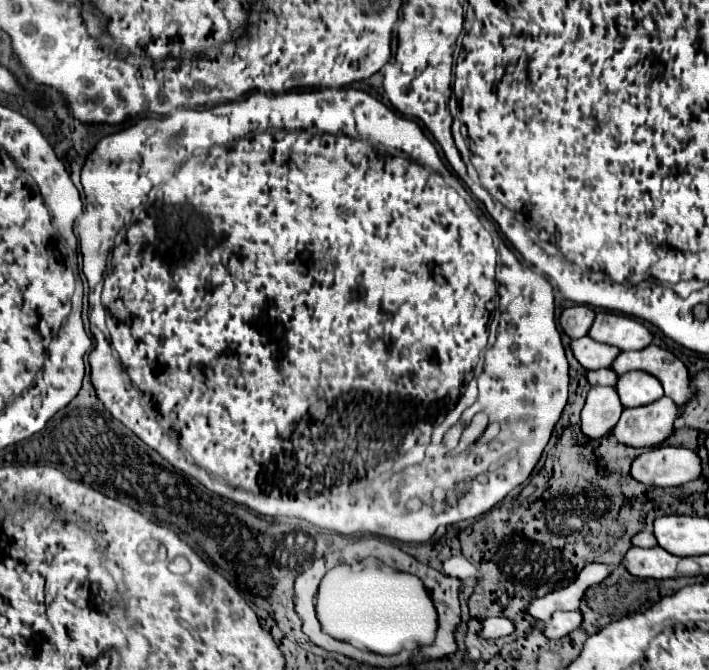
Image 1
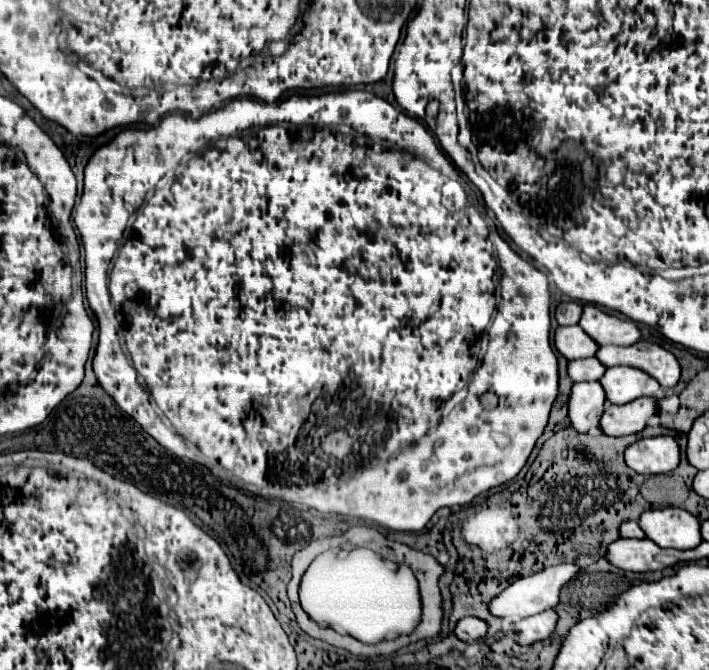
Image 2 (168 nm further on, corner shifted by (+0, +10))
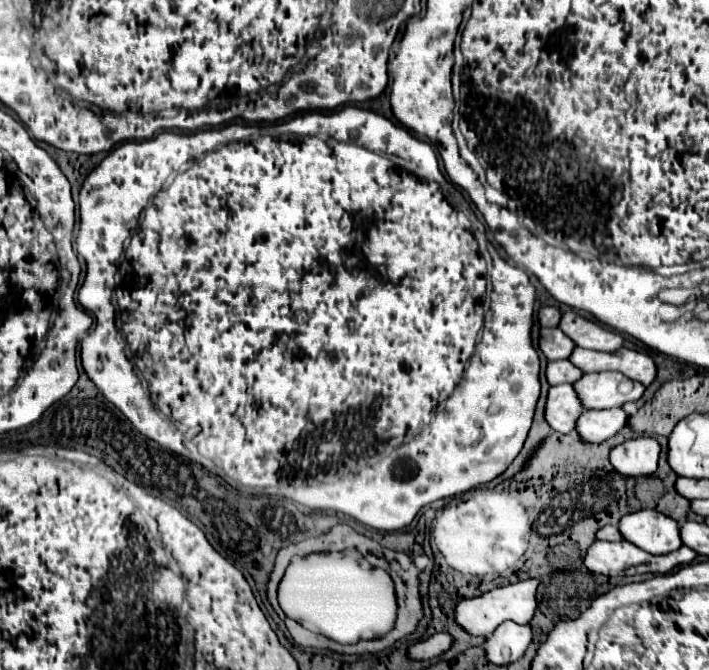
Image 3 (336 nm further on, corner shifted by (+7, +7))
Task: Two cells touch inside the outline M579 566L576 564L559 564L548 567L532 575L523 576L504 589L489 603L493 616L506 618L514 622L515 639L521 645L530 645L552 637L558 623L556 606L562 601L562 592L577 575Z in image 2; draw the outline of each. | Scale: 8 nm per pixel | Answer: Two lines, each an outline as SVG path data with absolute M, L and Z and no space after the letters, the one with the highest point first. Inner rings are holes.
M559 564L548 567L532 575L523 576L513 584L504 589L501 593L489 603L489 610L493 616L506 618L510 622L516 623L527 616L540 614L540 611L555 609L562 601L562 592L577 575L579 575L579 566L576 564Z
M555 609L540 611L540 614L527 616L514 623L515 639L521 645L530 645L552 637L558 623L558 614Z

